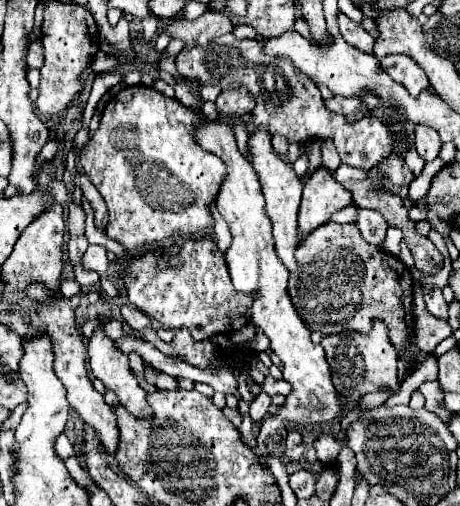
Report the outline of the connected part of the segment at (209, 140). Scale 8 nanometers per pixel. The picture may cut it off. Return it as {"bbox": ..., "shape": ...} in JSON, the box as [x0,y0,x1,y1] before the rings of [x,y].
{"bbox":[195,118,344,426],"shape":[[[223,118],[219,122],[207,120],[197,130],[195,138],[205,150],[217,154],[227,164],[227,176],[215,198],[215,206],[219,214],[225,218],[225,222],[229,224],[229,230],[233,236],[233,242],[229,250],[225,252],[225,258],[227,258],[233,286],[239,292],[253,296],[251,322],[271,340],[271,350],[283,362],[283,378],[293,386],[293,392],[287,396],[285,404],[279,410],[281,422],[293,422],[297,426],[313,424],[316,422],[316,416],[320,417],[318,422],[331,421],[341,412],[344,401],[339,397],[331,382],[331,372],[325,360],[323,346],[317,346],[311,342],[309,338],[311,332],[303,324],[303,320],[299,318],[291,302],[291,296],[287,290],[289,270],[281,266],[281,260],[275,256],[275,250],[273,250],[271,222],[265,214],[265,200],[261,194],[257,172],[237,150],[233,130],[225,124]]]}

